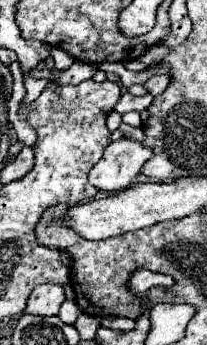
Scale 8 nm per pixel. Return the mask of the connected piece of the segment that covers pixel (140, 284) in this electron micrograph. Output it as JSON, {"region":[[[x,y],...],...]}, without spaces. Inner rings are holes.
{"region":[[[137,269],[131,273],[131,279],[129,279],[129,291],[131,295],[139,297],[143,301],[143,307],[145,307],[145,301],[149,299],[147,293],[151,287],[171,287],[175,283],[175,279],[171,275],[163,275],[163,273],[153,273],[149,269]]]}

